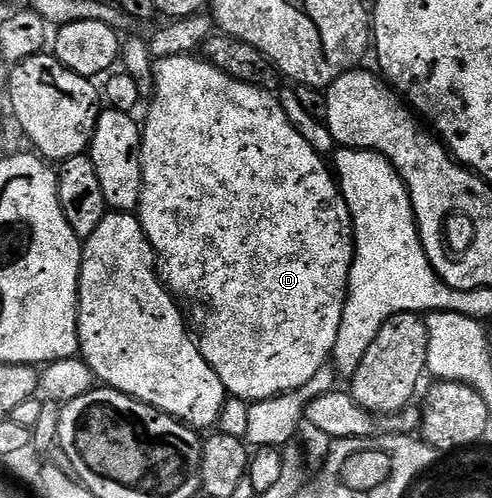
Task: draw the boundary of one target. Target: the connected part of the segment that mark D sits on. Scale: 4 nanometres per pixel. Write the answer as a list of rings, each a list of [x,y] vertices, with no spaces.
[[[183,53],[177,57],[162,57],[155,62],[150,82],[156,90],[152,93],[152,106],[148,118],[143,118],[140,135],[140,162],[144,186],[140,192],[138,216],[148,236],[148,242],[158,258],[158,273],[165,286],[177,298],[193,297],[206,308],[212,309],[204,334],[198,337],[200,353],[210,363],[212,370],[222,379],[225,394],[241,397],[244,403],[265,401],[294,391],[318,371],[329,364],[334,343],[338,339],[338,327],[342,327],[342,311],[348,298],[348,276],[352,270],[354,234],[352,216],[340,193],[333,170],[325,158],[286,119],[279,96],[272,89],[262,89],[245,81],[234,79],[217,65],[206,64],[203,56]]]

